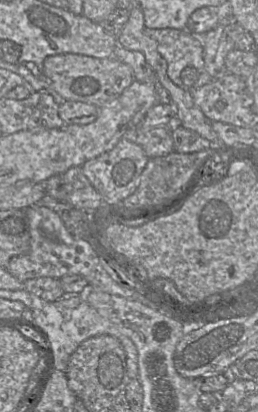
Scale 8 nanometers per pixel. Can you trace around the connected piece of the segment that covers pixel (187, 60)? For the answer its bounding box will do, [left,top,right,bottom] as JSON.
[145,27,214,89]

